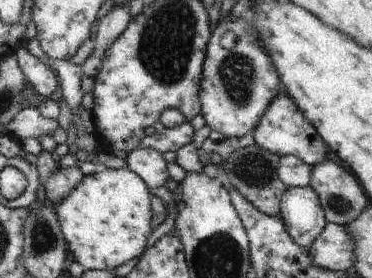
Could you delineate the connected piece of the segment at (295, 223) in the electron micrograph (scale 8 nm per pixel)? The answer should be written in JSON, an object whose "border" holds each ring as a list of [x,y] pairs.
{"border":[[[309,186],[285,189],[280,197],[278,217],[285,233],[300,248],[308,248],[326,223],[318,197]]]}

